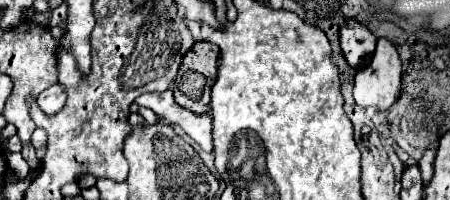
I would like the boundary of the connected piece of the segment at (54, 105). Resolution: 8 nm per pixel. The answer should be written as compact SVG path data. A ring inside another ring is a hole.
M53 84L51 88L43 90L43 94L37 96L37 104L45 114L57 114L65 106L65 88L61 84Z

